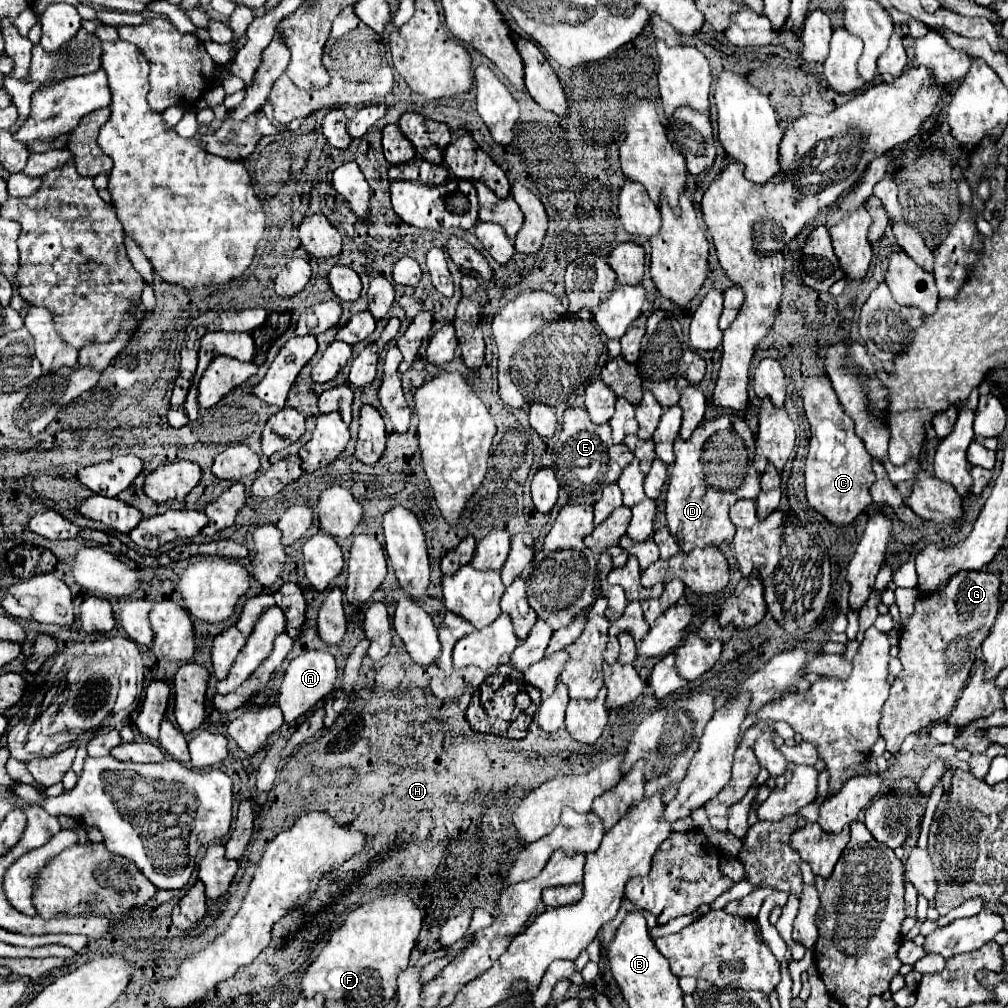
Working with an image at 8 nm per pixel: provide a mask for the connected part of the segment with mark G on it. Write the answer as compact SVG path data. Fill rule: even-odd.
M959 572L935 596L917 600L915 612L899 638L903 670L891 686L879 720L879 732L887 744L887 752L897 754L909 734L949 716L971 674L975 652L987 638L1001 608L999 586L1001 582L995 574Z

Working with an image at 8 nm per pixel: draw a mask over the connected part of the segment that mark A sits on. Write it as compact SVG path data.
M307 650L305 654L291 660L289 668L285 672L283 684L279 688L279 700L277 700L285 722L295 722L299 716L309 712L319 700L323 700L333 690L335 678L337 678L337 666L335 666L335 658L331 654Z

